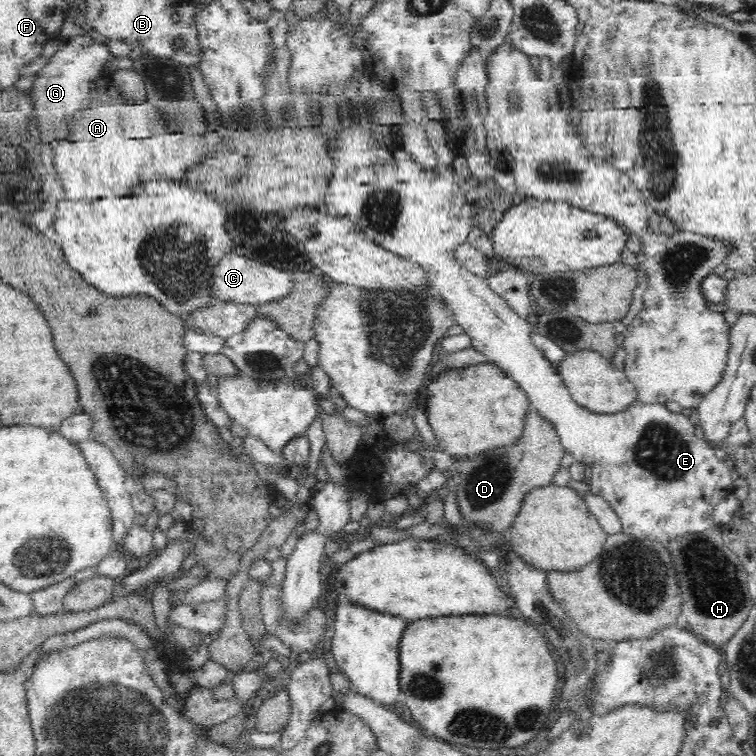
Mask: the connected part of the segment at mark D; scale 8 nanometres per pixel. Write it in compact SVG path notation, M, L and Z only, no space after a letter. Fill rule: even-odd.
M530 407L521 438L516 443L456 458L459 474L456 491L461 514L471 522L491 528L498 536L505 536L527 494L532 489L552 485L564 452L566 449L561 444L556 427Z

